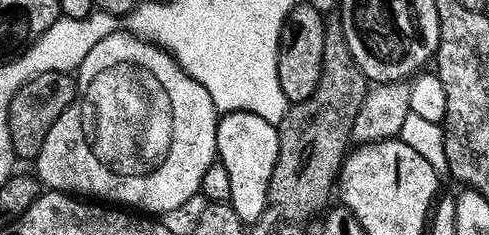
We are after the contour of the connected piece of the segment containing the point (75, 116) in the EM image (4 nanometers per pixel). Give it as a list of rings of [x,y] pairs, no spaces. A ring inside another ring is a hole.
[[[113,31],[103,37],[103,41],[99,41],[99,45],[95,45],[95,49],[87,53],[87,57],[83,57],[80,67],[85,71],[85,79],[76,81],[85,83],[85,99],[77,99],[81,102],[77,111],[68,107],[59,117],[59,121],[55,121],[53,131],[57,133],[46,137],[35,160],[37,179],[46,188],[54,191],[76,193],[97,201],[124,205],[126,208],[152,213],[157,217],[183,205],[187,197],[198,194],[205,171],[218,158],[219,112],[203,84],[183,71],[165,47],[126,31]],[[125,59],[129,59],[130,64],[141,63],[141,67],[149,67],[149,71],[153,71],[153,75],[157,75],[157,79],[165,83],[165,91],[169,91],[169,99],[173,99],[173,151],[169,151],[169,158],[165,159],[164,166],[144,176],[123,173],[121,167],[119,177],[111,175],[107,171],[107,161],[101,159],[101,155],[95,151],[89,136],[89,111],[93,111],[95,91],[101,89],[101,83],[109,82],[101,79],[101,71],[105,71],[105,67],[117,67],[117,63],[125,63]],[[60,131],[61,135],[57,135]]]

